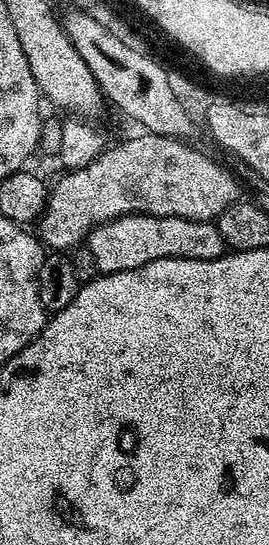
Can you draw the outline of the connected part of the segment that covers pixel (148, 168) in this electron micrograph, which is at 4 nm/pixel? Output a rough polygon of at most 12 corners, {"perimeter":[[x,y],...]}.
{"perimeter":[[136,132],[50,186],[37,236],[78,246],[130,213],[214,222],[241,181]]}

